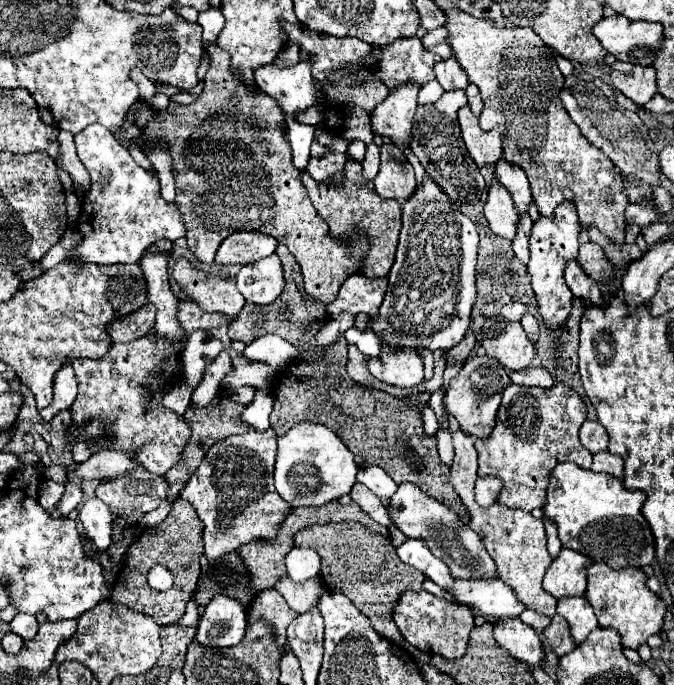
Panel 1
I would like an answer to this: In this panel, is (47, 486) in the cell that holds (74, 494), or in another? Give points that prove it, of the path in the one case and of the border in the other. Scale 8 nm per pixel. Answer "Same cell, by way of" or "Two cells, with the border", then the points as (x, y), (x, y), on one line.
Two cells, with the border (61, 517), (61, 512), (57, 509), (57, 503), (60, 503), (60, 500), (64, 495), (65, 485)

